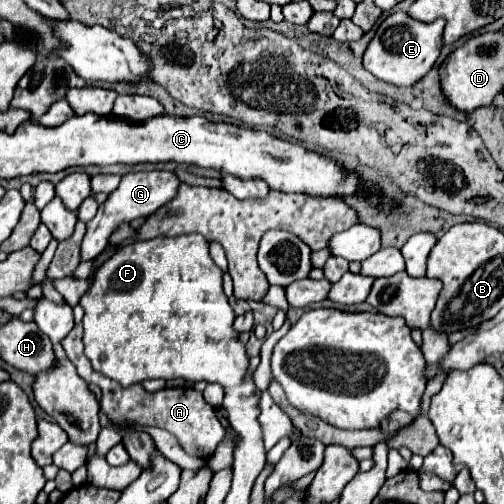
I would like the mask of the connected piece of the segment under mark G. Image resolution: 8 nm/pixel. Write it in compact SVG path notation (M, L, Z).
M148 171L148 173L126 173L122 175L122 181L118 189L114 189L108 199L98 207L98 213L94 219L86 223L86 235L82 241L82 261L94 259L102 253L102 249L108 245L110 235L122 225L130 223L138 217L148 217L156 209L160 209L164 203L172 201L178 195L180 179L172 171Z

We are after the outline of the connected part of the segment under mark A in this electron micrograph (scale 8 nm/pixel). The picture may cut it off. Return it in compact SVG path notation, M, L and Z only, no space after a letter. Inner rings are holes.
M80 305L74 307L74 319L76 325L74 329L68 333L68 337L62 341L62 347L66 349L68 359L74 363L74 367L78 369L78 375L88 381L94 383L102 389L102 397L100 397L100 409L106 415L110 425L120 425L120 423L138 423L142 427L160 427L166 429L168 433L172 433L178 443L182 445L182 449L188 455L194 457L212 457L216 453L218 443L224 441L226 437L226 429L220 423L220 419L216 417L216 407L212 407L210 403L206 403L206 399L202 397L200 391L194 389L160 389L156 393L148 393L144 391L142 385L132 385L132 387L120 387L116 381L96 373L92 369L92 365L88 363L88 359L82 353L82 319L84 311Z

